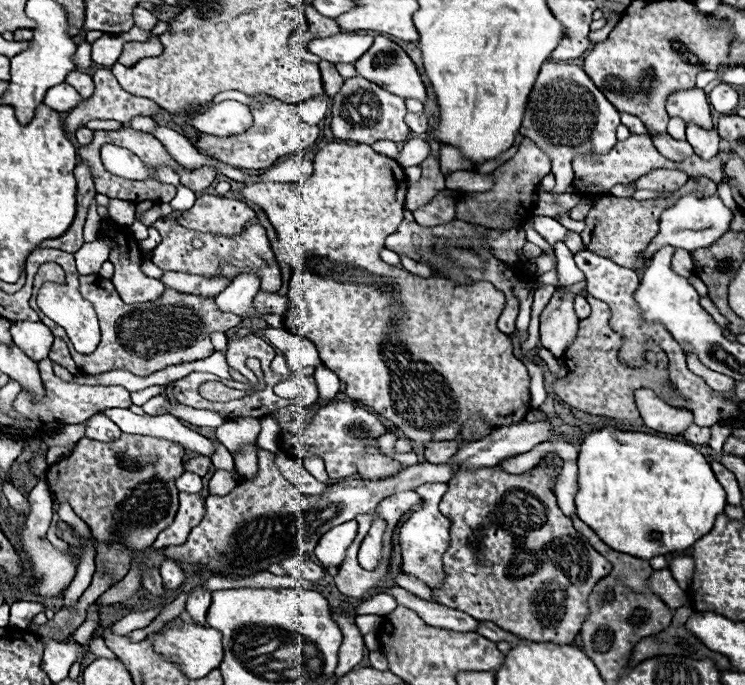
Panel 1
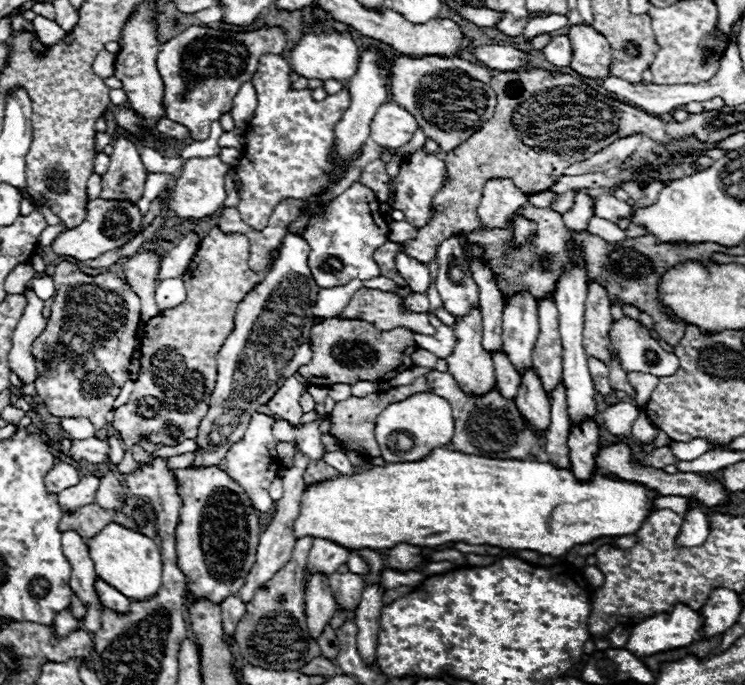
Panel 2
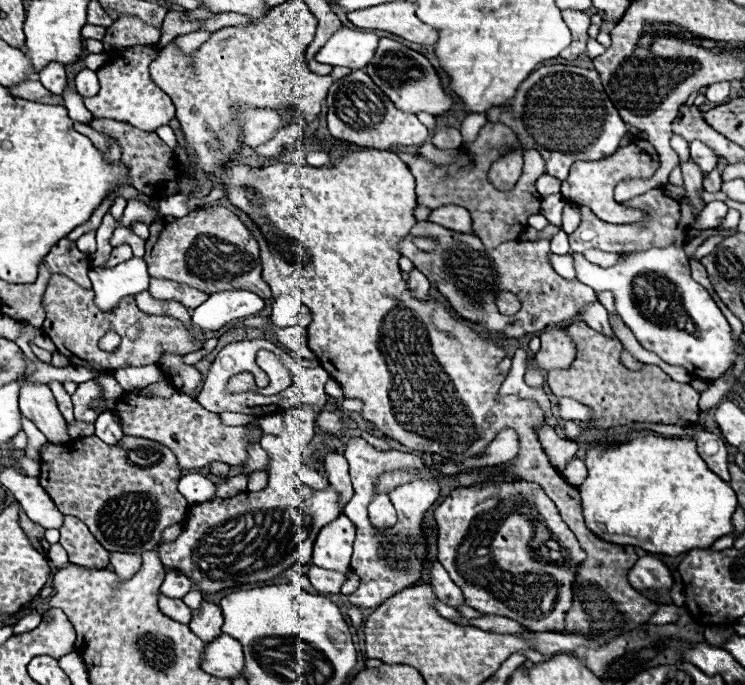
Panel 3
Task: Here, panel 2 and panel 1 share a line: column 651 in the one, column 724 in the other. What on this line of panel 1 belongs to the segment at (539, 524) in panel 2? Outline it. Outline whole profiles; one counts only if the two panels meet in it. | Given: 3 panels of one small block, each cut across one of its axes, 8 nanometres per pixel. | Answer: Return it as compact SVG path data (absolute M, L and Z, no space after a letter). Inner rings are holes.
M614 428L596 430L580 442L576 512L604 544L618 552L650 560L660 554L686 550L712 530L714 520L724 512L724 506L726 492L716 480L710 464L696 448L684 442L642 432L620 432Z

